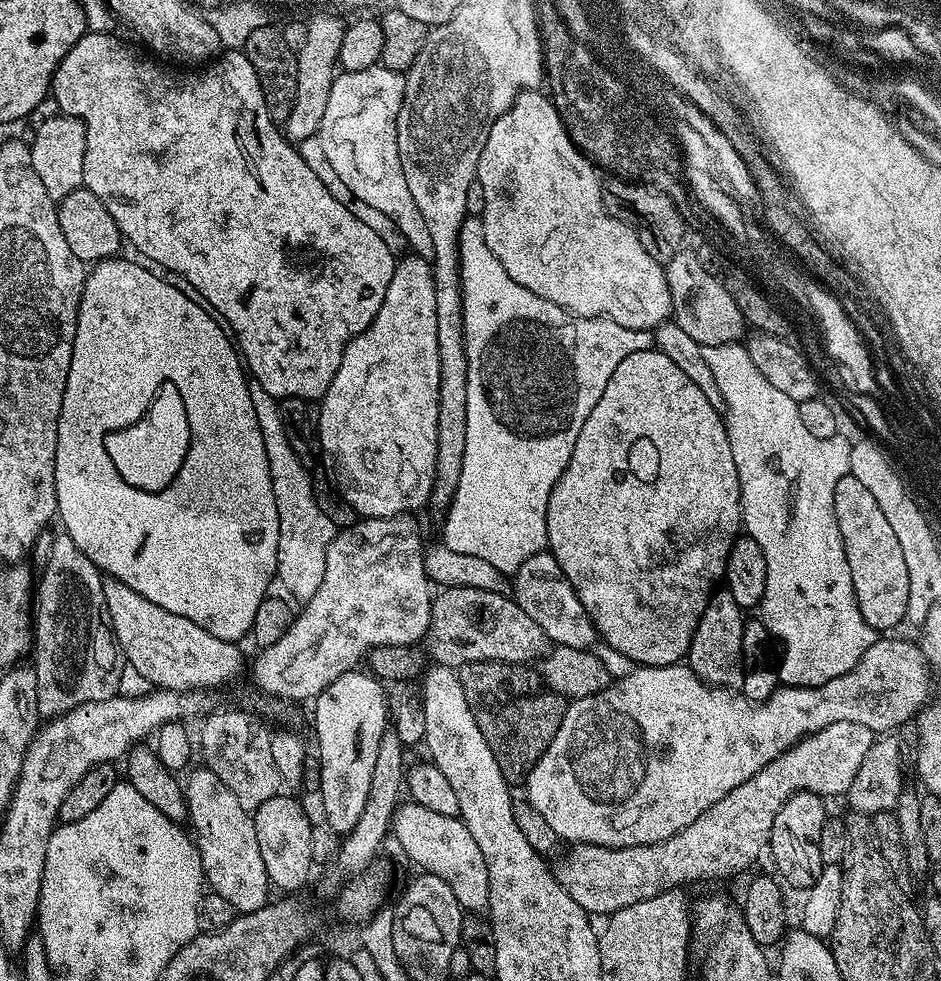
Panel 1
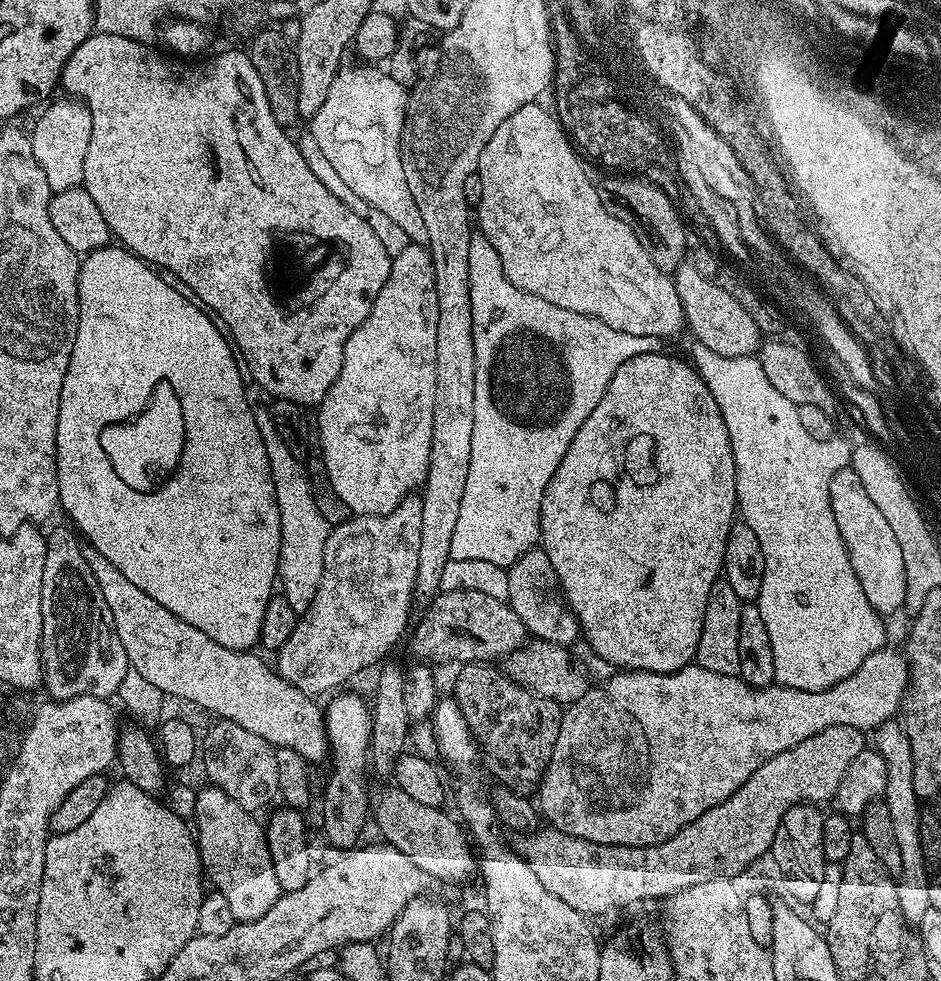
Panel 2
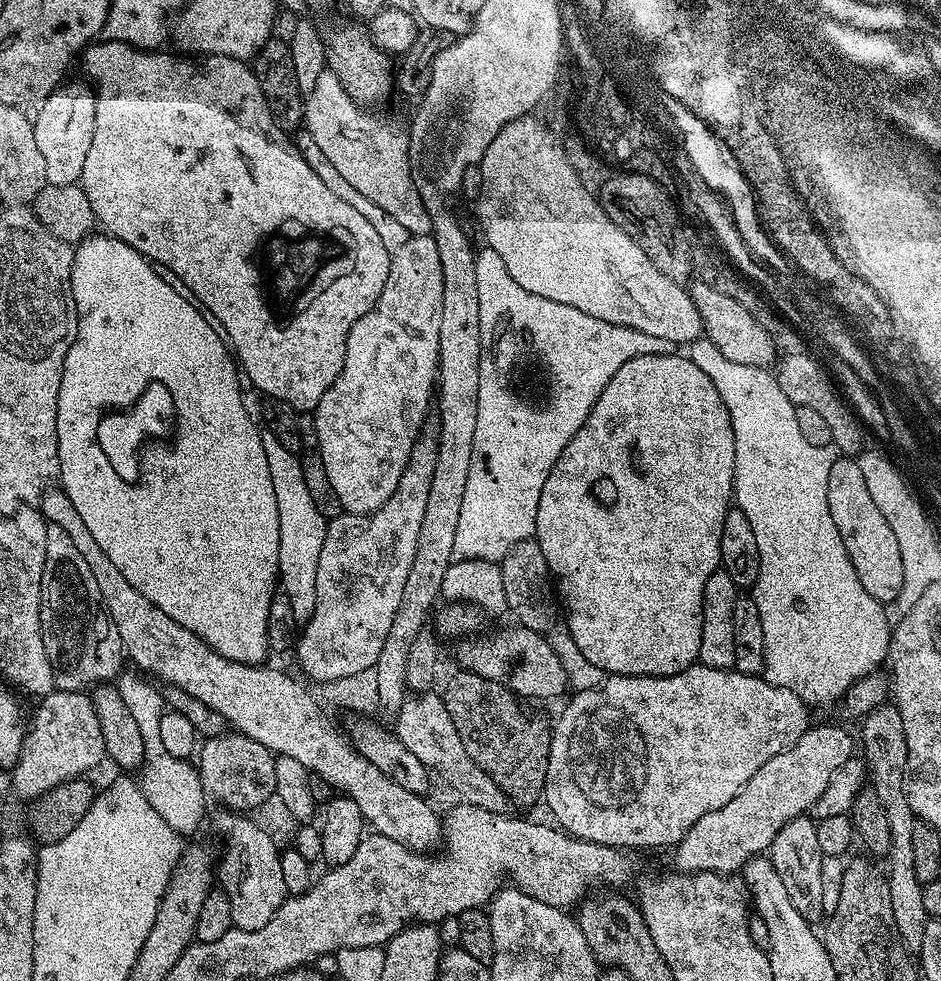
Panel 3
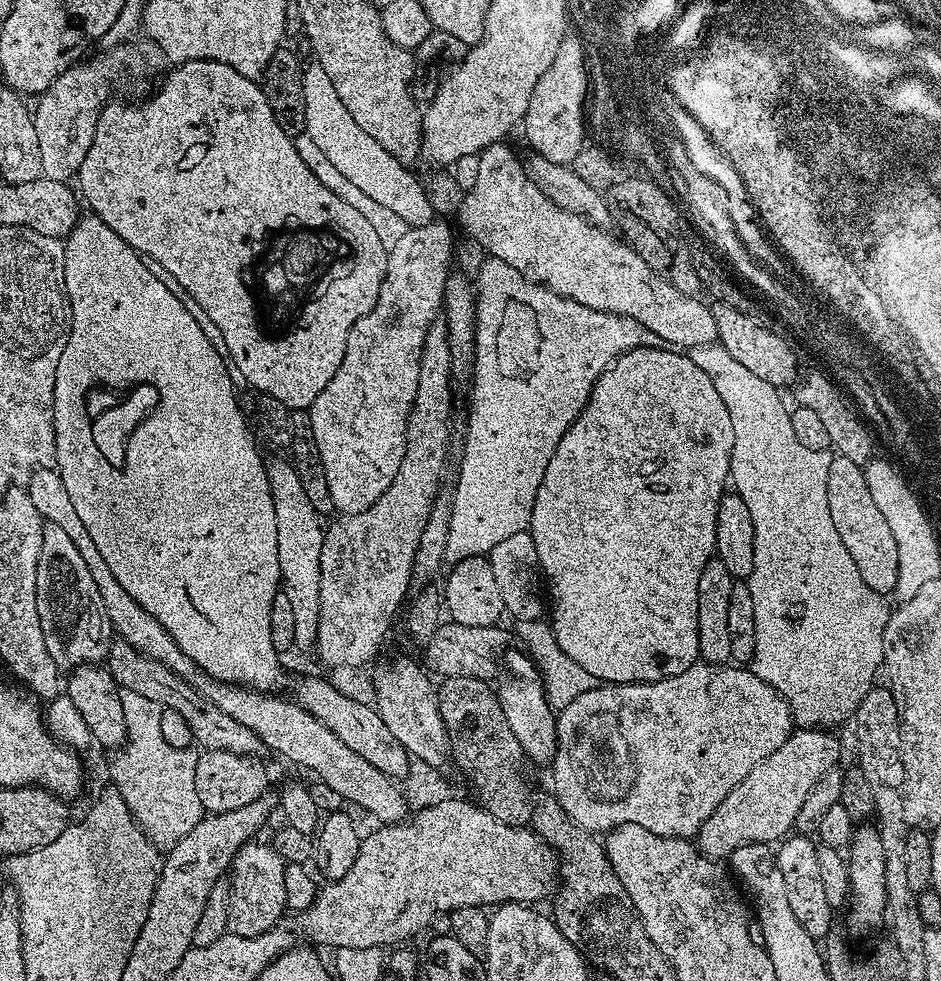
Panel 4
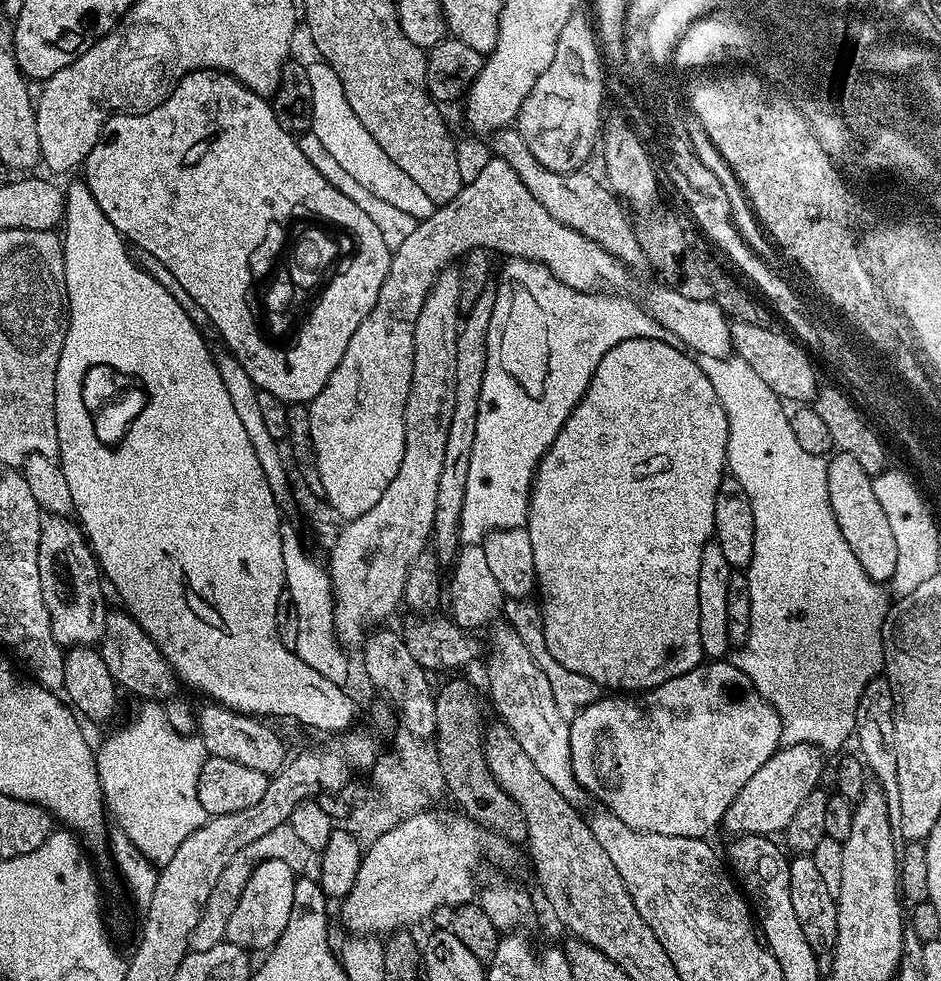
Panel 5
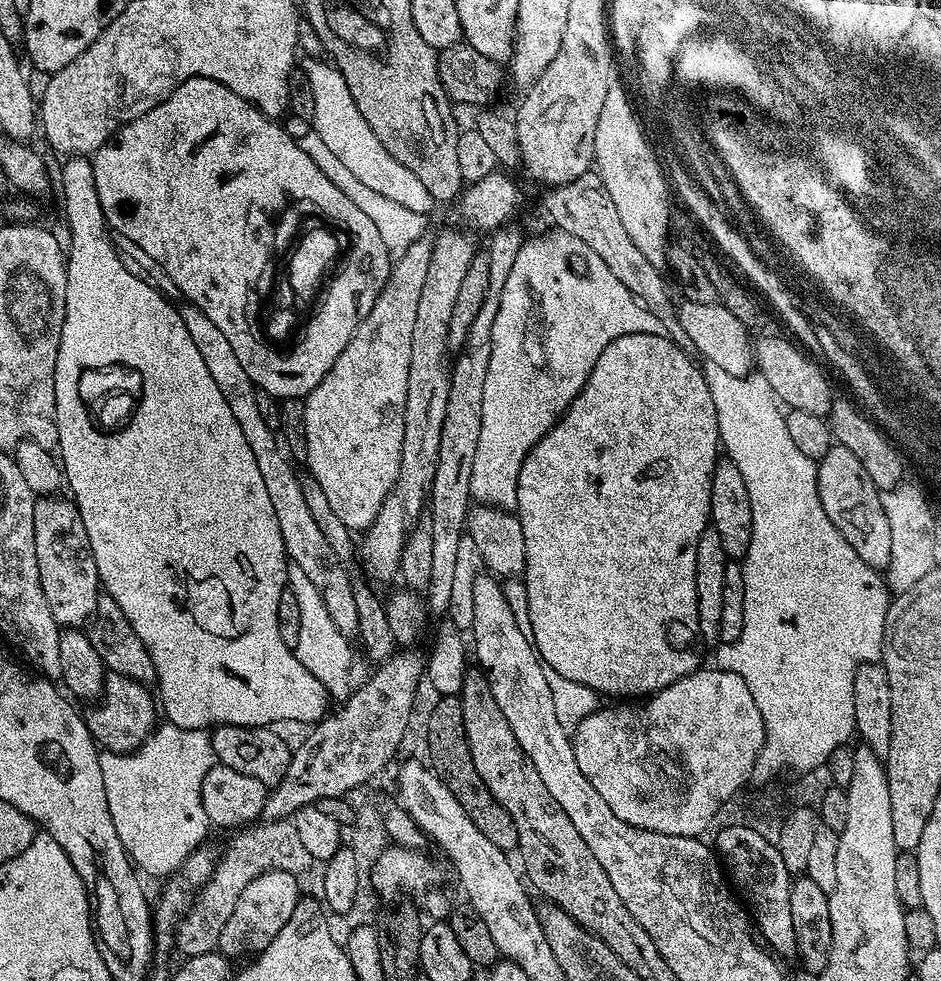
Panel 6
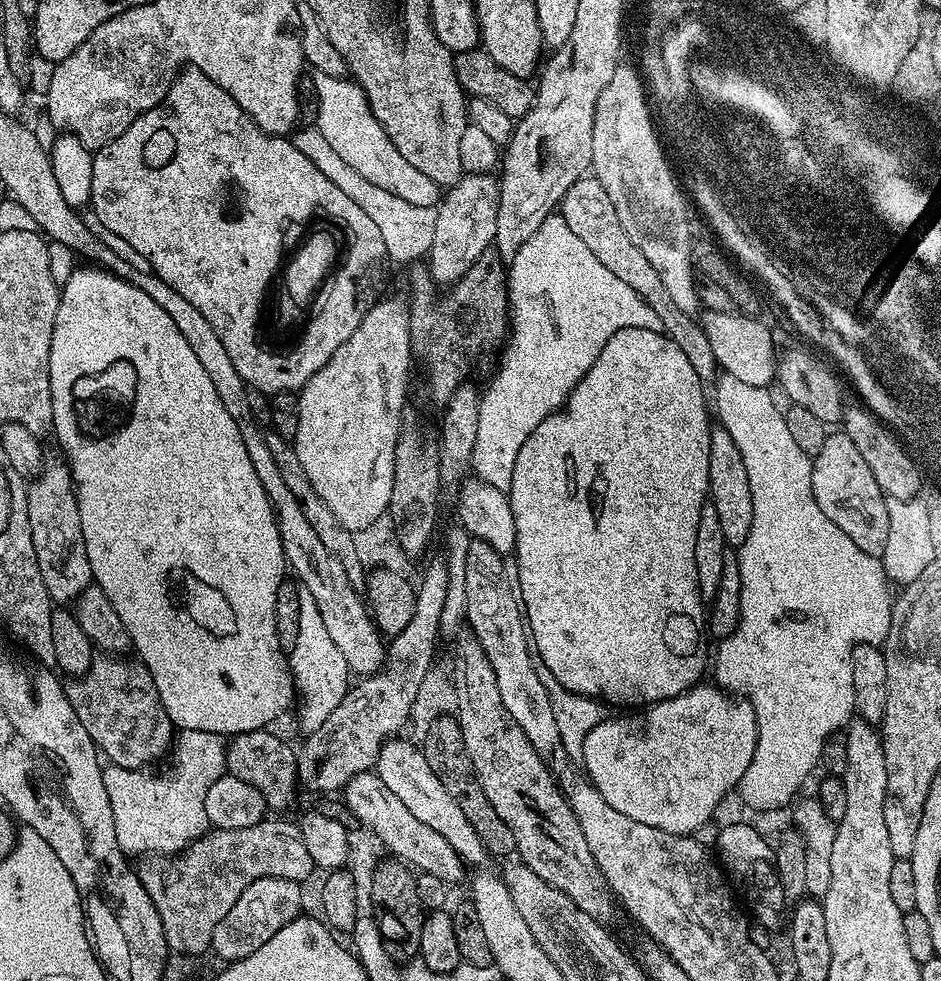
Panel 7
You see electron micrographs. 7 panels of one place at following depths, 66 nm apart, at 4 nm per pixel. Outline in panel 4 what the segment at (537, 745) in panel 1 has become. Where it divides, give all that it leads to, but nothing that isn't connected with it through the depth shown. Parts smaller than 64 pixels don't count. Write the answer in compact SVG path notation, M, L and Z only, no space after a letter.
M444 678L439 681L438 691L454 764L472 779L480 807L510 826L529 827L534 804L532 808L532 784L524 769L526 755L510 730L497 689L489 681L478 678Z

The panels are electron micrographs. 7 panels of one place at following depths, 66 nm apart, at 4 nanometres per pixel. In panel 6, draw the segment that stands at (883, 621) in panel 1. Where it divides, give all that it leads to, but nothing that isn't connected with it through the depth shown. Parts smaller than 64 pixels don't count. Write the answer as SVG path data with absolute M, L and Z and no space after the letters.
M832 446L816 465L818 478L818 494L822 502L822 510L826 510L826 518L834 522L834 526L850 542L850 546L871 568L876 564L884 564L891 556L890 522L886 518L886 510L882 510L881 490L876 488L866 474L858 458L846 448Z

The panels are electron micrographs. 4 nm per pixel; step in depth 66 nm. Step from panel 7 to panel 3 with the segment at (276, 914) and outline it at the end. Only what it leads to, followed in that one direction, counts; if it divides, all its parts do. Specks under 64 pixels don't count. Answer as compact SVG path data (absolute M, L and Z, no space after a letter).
M220 810L212 824L224 835L224 853L218 856L218 884L230 898L232 923L242 930L258 930L274 918L289 891L286 878L282 878L281 849L276 848L275 838L247 818L239 811Z

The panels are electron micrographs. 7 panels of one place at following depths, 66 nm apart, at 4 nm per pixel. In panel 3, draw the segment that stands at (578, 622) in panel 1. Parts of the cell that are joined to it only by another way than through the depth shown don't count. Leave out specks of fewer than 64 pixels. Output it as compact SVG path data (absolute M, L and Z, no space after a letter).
M535 539L518 542L499 561L499 565L507 611L516 619L513 621L522 628L551 633L557 627L558 596L554 591L552 571L548 568L546 557L542 555L542 546L538 546Z

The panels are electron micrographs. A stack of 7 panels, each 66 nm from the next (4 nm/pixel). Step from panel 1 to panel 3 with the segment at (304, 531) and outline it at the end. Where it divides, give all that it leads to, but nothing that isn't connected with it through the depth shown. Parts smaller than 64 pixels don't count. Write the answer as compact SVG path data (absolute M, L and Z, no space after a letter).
M267 430L260 432L260 441L266 454L266 466L270 466L274 499L278 502L278 584L286 598L290 598L294 618L297 622L303 622L314 614L318 557L322 554L322 542L326 542L328 521L318 514L318 506L314 506L314 497L306 486L306 469L301 457L286 450L286 446L282 446L282 442L278 442L278 438L274 438L274 434Z

